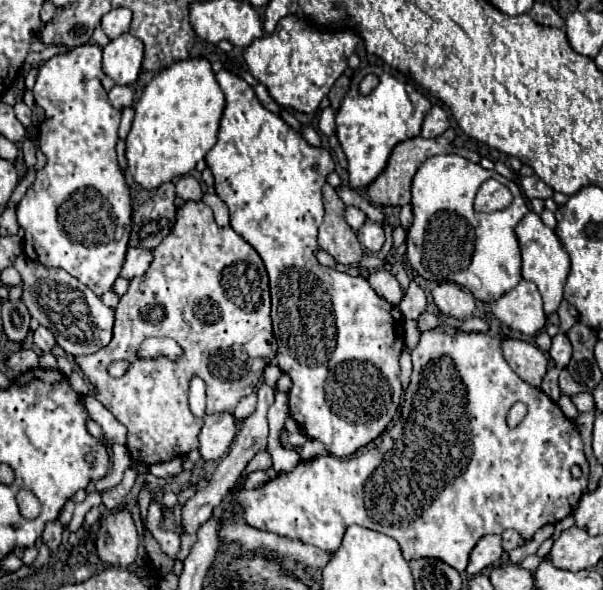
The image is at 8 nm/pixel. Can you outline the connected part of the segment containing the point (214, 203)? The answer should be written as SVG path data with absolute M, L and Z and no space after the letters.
M203 194L203 200L213 208L217 224L219 226L227 226L229 224L229 210L227 210L227 206L215 194Z

